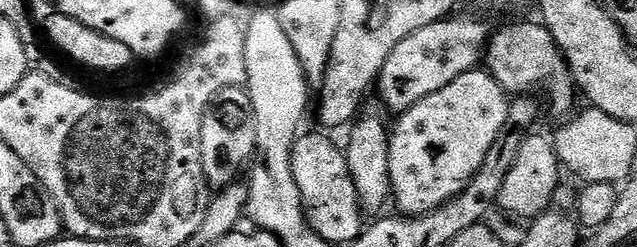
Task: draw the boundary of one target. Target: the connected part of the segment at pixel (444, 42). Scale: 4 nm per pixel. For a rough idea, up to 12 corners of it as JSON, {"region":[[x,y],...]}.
{"region":[[439,19],[399,43],[380,99],[406,112],[481,66],[490,27]]}

